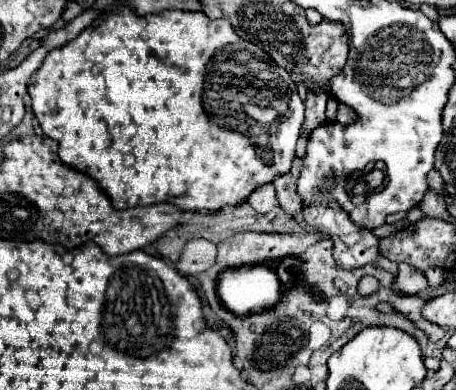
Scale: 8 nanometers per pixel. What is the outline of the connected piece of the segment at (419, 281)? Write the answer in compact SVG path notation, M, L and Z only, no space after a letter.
M407 263L399 265L399 273L397 273L397 293L405 293L405 295L415 295L423 289L427 289L427 279L421 271L413 269Z

